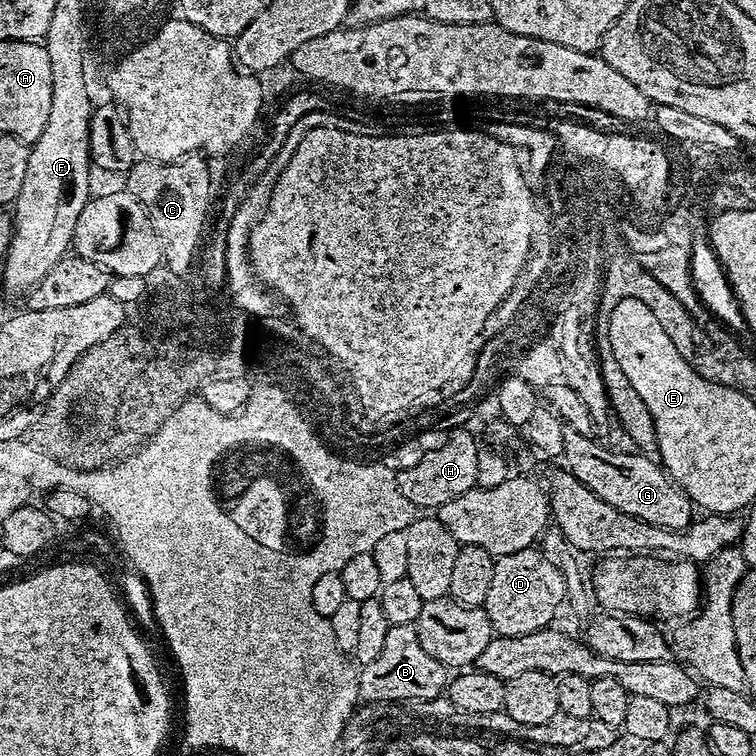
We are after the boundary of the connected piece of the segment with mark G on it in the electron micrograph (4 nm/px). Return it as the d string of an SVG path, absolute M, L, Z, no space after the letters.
M565 425L563 434L565 441L563 442L562 460L563 463L566 462L567 471L574 474L594 494L598 494L598 498L602 498L604 502L609 503L616 510L629 514L630 517L639 518L644 522L649 522L650 525L662 526L663 529L682 530L688 528L692 523L694 519L692 501L672 482L667 471L655 459L650 460L642 452L629 452L630 454L612 452L598 444L595 437L582 435L568 425Z

